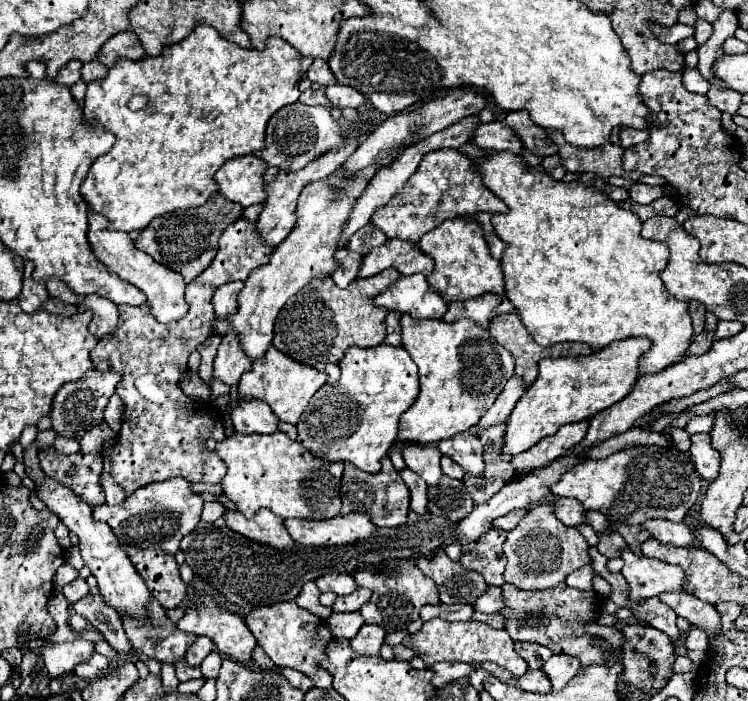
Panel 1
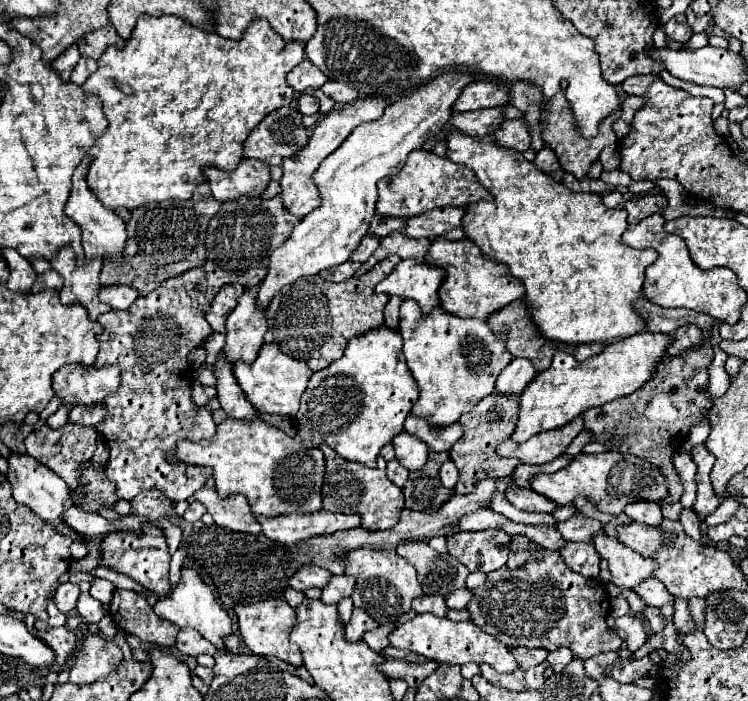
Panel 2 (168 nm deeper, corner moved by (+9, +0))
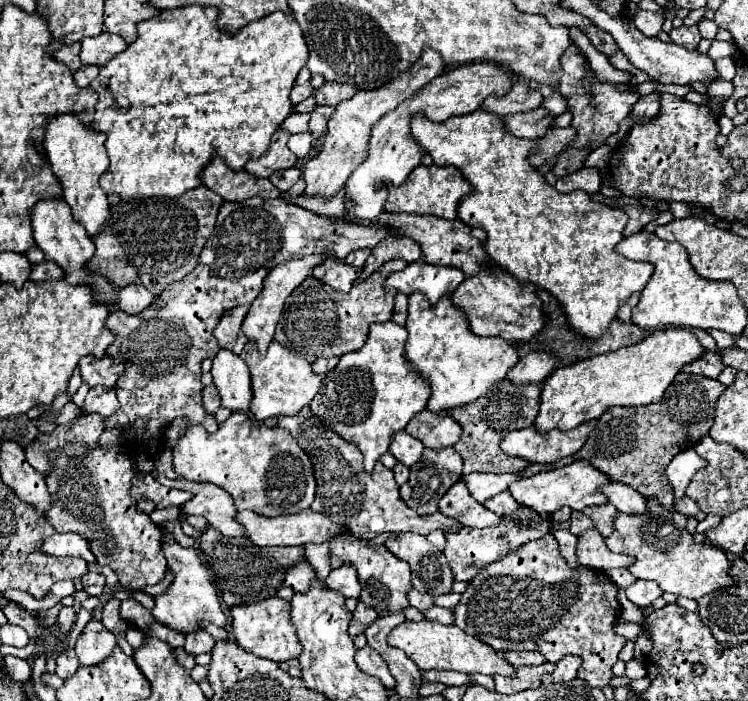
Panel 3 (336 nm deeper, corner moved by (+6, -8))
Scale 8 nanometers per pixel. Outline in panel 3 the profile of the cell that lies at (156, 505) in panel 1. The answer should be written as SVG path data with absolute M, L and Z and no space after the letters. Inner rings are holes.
M75 532L53 534L43 542L41 552L49 556L75 556L75 558L83 558L85 562L95 562L93 552L89 550L89 542Z

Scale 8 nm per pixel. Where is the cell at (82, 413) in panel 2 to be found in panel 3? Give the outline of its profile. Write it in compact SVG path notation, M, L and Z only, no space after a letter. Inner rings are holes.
M95 386L89 390L85 406L81 408L83 412L97 412L103 418L109 418L111 414L117 412L117 396L115 396L115 388L113 390L105 390L105 386Z

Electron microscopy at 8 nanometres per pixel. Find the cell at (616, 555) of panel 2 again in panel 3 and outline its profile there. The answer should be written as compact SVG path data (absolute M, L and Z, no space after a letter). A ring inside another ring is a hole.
M589 528L589 530L581 532L577 538L579 538L577 560L579 560L579 564L583 564L587 568L595 568L595 570L627 568L633 562L633 556L611 552L605 546L603 536L595 528Z

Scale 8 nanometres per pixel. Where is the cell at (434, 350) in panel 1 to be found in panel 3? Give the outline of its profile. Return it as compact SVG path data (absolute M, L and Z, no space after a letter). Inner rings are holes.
M421 292L409 296L409 318L405 324L409 338L407 338L407 360L421 372L423 378L429 380L431 384L431 398L427 404L427 410L431 412L447 412L449 408L455 406L465 406L489 392L491 386L495 386L499 380L507 376L507 372L519 362L515 346L501 338L491 338L491 336L477 336L469 330L469 322L465 322L465 314L453 306L451 296L441 298L441 302L429 306L425 302L425 296Z

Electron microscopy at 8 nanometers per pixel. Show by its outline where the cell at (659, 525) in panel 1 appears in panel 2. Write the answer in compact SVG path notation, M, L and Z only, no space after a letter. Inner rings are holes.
M634 502L634 504L628 504L624 508L624 512L634 520L634 522L640 522L640 524L648 524L648 526L660 526L664 516L660 512L660 506L654 504L654 502Z

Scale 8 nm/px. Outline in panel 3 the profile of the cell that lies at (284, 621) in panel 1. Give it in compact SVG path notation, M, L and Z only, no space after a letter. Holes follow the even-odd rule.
M273 596L273 598L261 600L261 602L253 602L253 604L233 606L229 612L233 618L233 624L231 624L233 636L239 642L239 646L245 648L247 652L251 652L259 658L269 658L273 662L285 662L285 660L297 658L301 654L301 644L293 630L287 600Z

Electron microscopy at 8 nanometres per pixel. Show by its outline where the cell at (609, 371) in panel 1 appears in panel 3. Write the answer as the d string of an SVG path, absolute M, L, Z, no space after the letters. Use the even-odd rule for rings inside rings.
M667 328L653 332L639 344L593 356L573 366L559 366L543 384L541 410L535 420L539 432L553 428L571 430L587 420L599 418L613 406L647 406L659 402L667 386L687 362L701 358L705 348L691 330Z

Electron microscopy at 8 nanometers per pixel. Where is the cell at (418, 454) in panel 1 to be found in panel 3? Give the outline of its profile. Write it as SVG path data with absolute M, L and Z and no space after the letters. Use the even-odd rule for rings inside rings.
M405 430L397 432L397 434L393 436L393 442L389 444L389 452L391 452L399 462L403 462L403 464L407 464L407 466L415 464L415 462L421 458L423 448L425 448L425 446L421 444L421 440L413 438L413 436L407 434Z

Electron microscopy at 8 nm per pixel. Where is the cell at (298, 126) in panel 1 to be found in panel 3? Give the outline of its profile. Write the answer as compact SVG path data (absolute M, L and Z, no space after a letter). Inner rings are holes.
M277 130L273 134L273 142L269 144L267 154L263 154L261 158L255 158L253 162L245 164L245 170L253 176L259 178L269 178L273 172L281 170L281 168L291 168L297 164L297 158L293 156L293 152L287 148L287 140L289 140L289 132L285 130Z

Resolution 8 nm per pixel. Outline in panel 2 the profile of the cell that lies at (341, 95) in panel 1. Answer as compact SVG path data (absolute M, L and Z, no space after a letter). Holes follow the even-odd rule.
M326 82L322 86L322 92L326 96L330 96L334 102L340 102L340 104L348 104L348 102L358 98L358 92L354 88L350 88L350 86L342 84L342 82Z

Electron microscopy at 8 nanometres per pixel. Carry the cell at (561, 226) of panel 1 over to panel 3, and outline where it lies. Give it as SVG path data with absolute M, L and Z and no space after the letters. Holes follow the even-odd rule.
M475 110L473 114L457 116L441 124L429 122L425 114L413 114L411 138L423 146L435 164L451 164L461 170L465 180L469 180L473 190L459 200L457 218L487 232L485 250L491 260L503 266L519 282L533 282L535 286L551 292L561 302L571 328L579 334L587 338L601 338L611 320L615 320L617 306L621 306L633 292L641 292L645 288L653 274L653 266L649 262L631 262L613 250L623 238L627 214L621 208L593 202L583 190L563 194L549 186L543 174L529 164L533 142L505 132L505 122L503 118L497 118L497 114Z

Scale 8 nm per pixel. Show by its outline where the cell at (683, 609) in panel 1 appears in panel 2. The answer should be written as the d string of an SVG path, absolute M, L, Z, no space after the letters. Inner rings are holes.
M648 578L646 582L642 582L640 586L634 586L632 588L648 606L656 606L656 608L662 608L670 602L676 600L674 594L670 594L666 590L666 586L662 582L658 582L656 578Z

